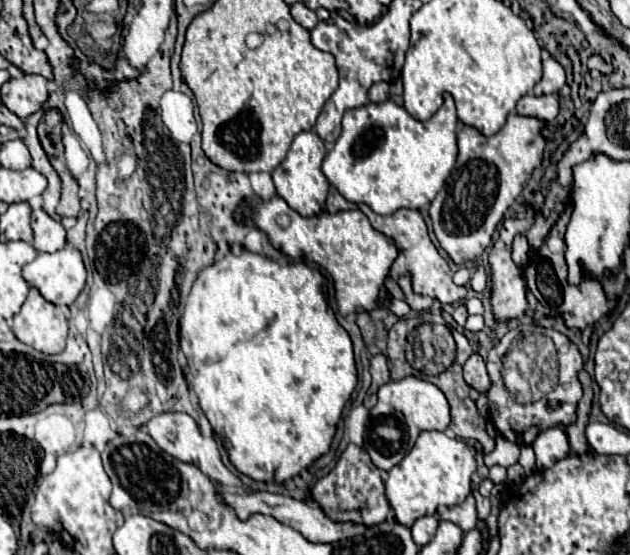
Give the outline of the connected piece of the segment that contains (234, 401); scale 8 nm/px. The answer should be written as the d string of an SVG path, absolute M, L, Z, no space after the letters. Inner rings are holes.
M243 252L241 256L225 256L223 260L203 268L199 272L199 278L195 280L189 300L185 304L180 320L181 348L184 352L188 369L191 370L193 392L199 398L199 406L205 412L207 420L213 426L213 432L221 438L231 464L245 476L257 480L257 482L277 482L283 484L285 480L297 476L301 470L309 468L317 458L329 452L331 440L335 436L337 422L341 418L341 410L345 402L349 400L353 388L357 386L357 368L355 368L355 358L353 358L353 346L351 338L345 332L345 328L337 322L331 306L327 304L325 298L325 278L319 270L311 270L305 263L288 263L280 266L277 262L253 254L253 252Z

